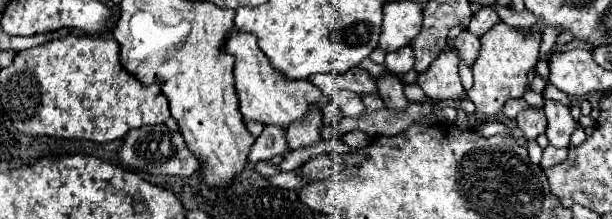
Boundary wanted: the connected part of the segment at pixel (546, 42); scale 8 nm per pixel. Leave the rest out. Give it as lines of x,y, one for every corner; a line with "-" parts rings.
544,28
544,32
542,32
542,46
540,46
540,54
542,54
542,58
546,56
546,52
550,52
550,50
554,48
558,34
560,34
558,28

